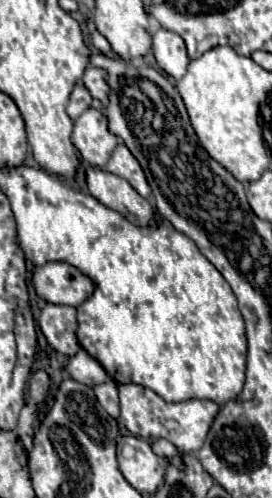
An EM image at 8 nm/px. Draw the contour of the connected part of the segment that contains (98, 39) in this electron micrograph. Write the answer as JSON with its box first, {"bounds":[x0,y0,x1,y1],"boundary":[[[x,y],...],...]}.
{"bounds":[91,30,116,57],"boundary":[[[97,30],[92,33],[91,39],[98,52],[103,53],[109,57],[116,57],[116,55],[110,55],[110,52],[112,51],[110,44],[108,43],[107,39]]]}

